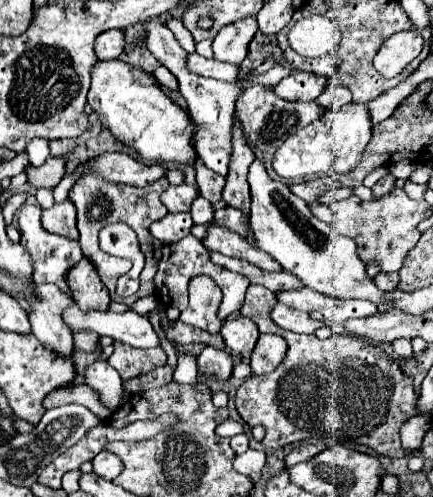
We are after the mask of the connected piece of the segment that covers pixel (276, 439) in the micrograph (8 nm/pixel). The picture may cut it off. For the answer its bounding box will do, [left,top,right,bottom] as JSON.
[235,286,417,458]

